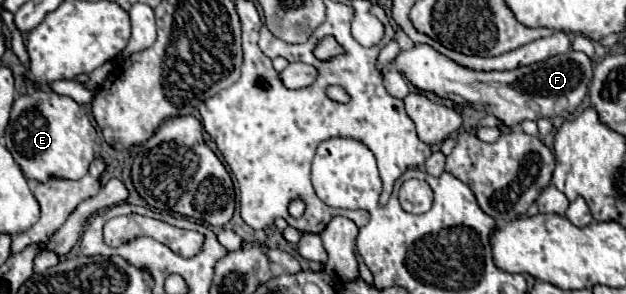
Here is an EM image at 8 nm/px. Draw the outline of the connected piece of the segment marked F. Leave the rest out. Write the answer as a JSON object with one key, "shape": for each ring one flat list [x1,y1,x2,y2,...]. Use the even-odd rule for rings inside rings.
{"shape":[[413,46,411,50,399,52,395,66,409,82,413,82,415,88,449,98,457,104,469,104,475,110,497,116,507,126,517,126,521,120,571,114,585,98,593,78,591,60,583,52,575,50,507,72,475,72,455,64,429,46]]}

